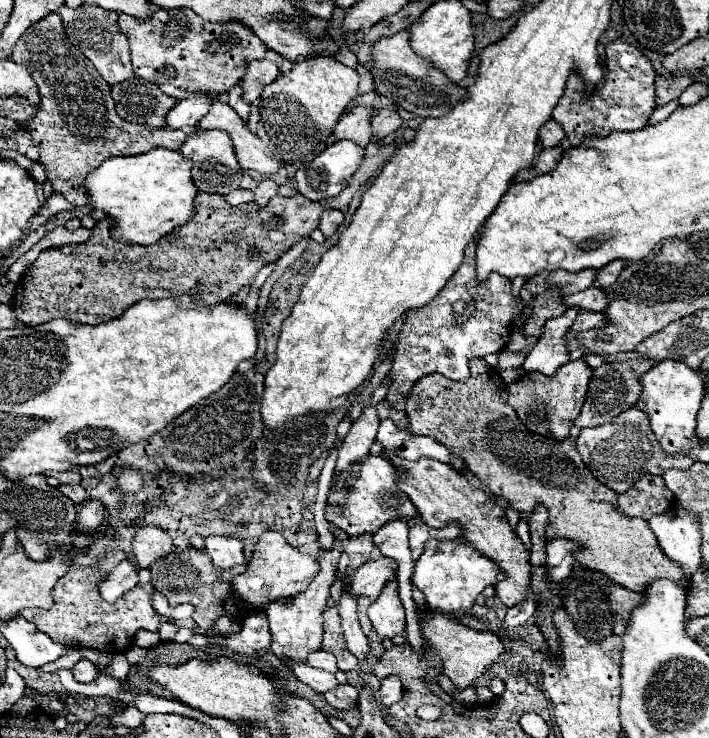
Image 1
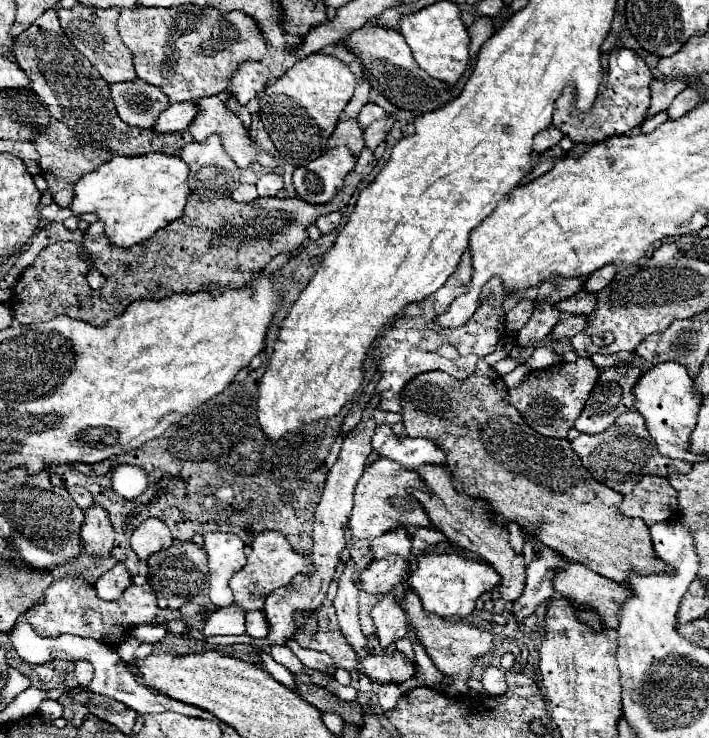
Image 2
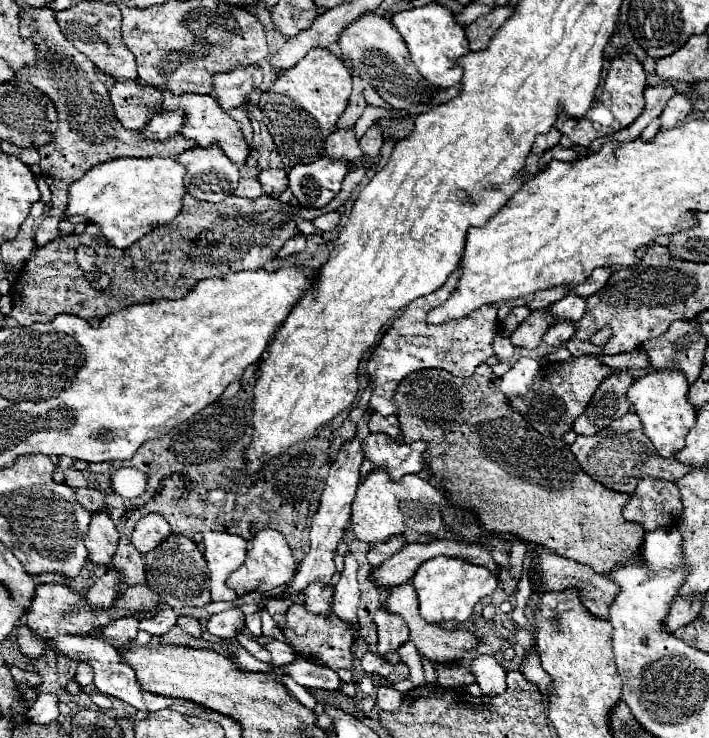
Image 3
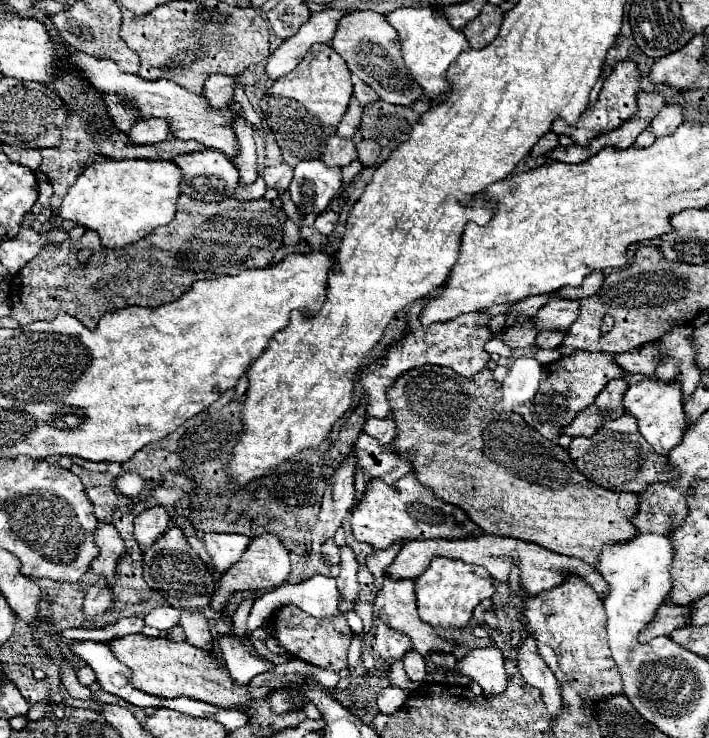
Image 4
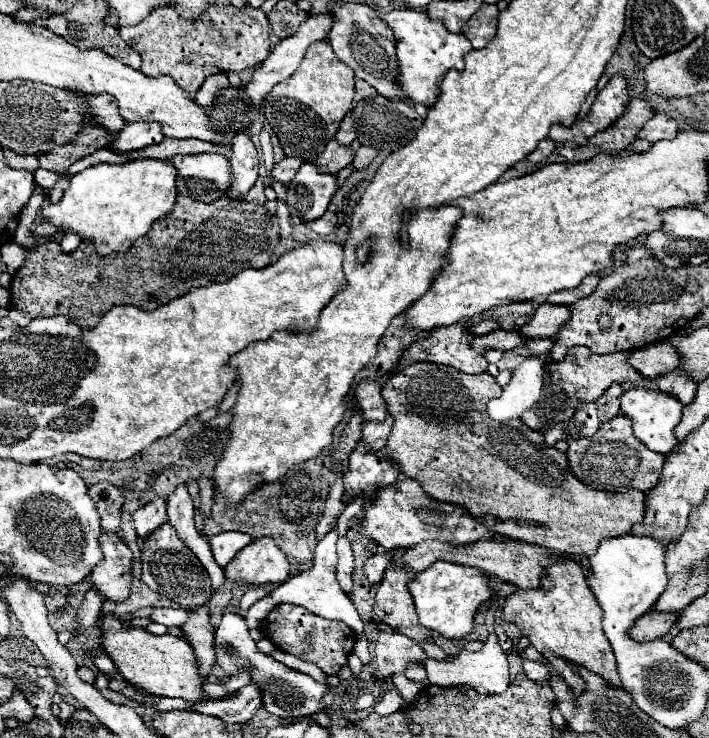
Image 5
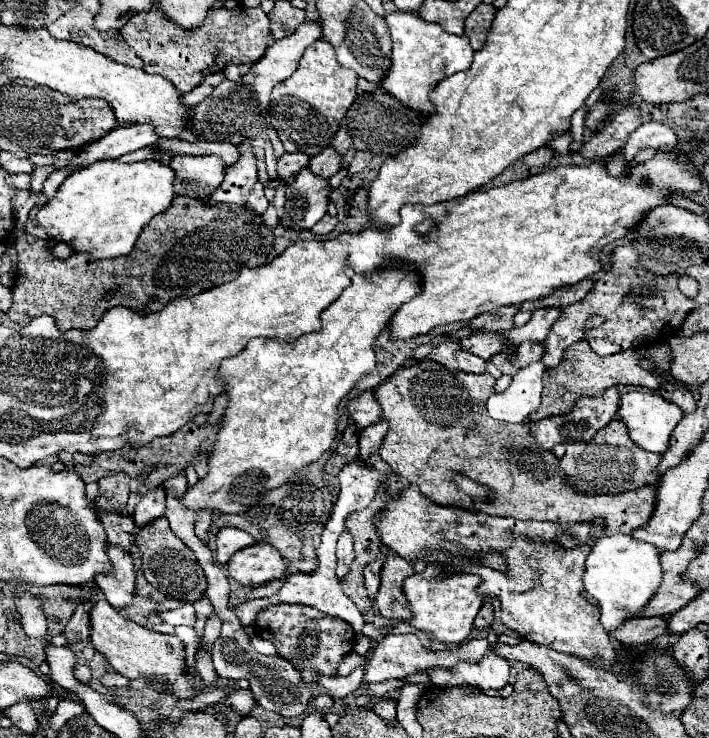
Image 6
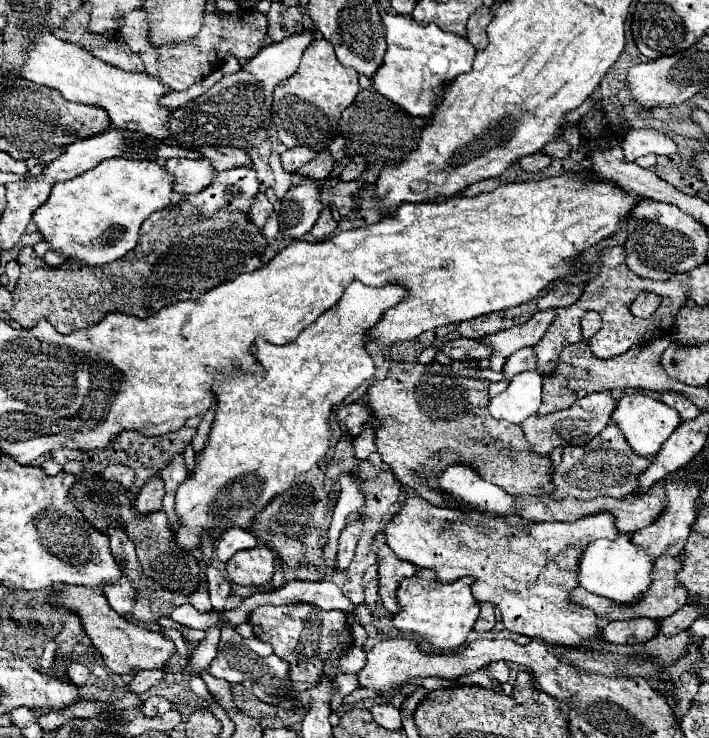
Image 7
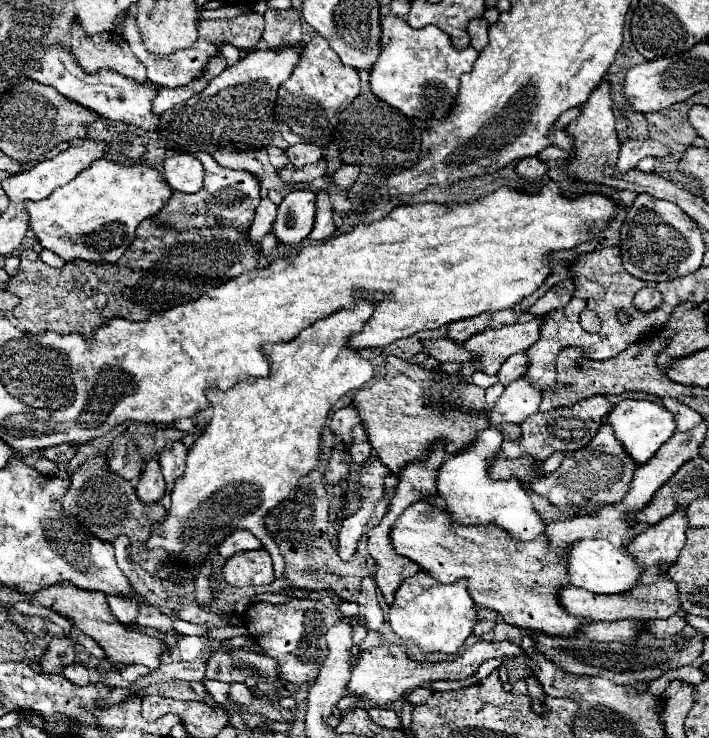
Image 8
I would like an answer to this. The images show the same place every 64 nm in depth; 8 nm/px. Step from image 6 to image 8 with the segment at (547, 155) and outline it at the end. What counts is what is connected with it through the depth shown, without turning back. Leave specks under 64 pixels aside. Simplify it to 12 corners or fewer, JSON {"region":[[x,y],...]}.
{"region":[[522,158],[516,172],[526,180],[540,180],[548,164],[534,158]]}

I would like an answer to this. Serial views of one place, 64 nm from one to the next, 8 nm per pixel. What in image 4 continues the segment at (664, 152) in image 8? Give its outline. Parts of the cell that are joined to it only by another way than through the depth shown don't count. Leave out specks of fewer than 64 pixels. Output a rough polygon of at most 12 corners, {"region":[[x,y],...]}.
{"region":[[680,102],[666,104],[650,124],[666,136],[682,124]]}

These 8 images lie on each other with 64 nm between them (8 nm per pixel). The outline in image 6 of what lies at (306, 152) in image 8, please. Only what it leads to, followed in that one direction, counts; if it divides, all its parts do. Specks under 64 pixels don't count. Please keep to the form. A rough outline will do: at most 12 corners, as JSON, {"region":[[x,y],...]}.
{"region":[[302,152],[278,158],[278,178],[288,182],[308,164]]}

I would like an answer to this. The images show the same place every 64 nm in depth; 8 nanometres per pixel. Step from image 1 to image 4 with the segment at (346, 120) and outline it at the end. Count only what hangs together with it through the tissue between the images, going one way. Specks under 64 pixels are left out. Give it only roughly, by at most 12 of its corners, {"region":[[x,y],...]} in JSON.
{"region":[[328,138],[322,162],[344,168],[356,158],[352,138]]}

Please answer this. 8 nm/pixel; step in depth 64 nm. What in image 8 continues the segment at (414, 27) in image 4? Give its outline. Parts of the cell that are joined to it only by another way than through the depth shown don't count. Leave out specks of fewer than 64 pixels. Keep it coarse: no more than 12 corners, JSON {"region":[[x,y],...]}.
{"region":[[384,16],[372,92],[442,120],[478,52]]}

